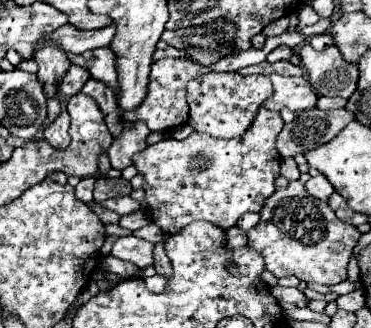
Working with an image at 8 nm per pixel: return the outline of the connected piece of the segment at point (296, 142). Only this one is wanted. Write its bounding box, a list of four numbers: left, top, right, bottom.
[277,110,355,158]

